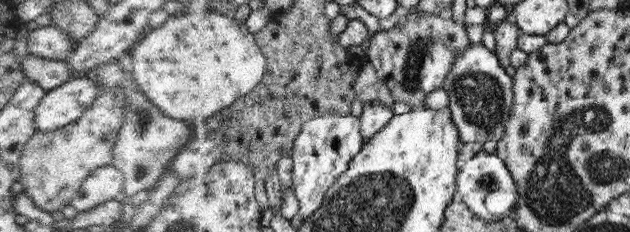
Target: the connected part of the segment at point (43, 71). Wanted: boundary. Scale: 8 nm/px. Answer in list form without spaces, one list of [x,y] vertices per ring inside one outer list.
[[[30,54],[23,61],[22,69],[25,78],[37,82],[45,92],[60,87],[69,79],[75,79],[67,60],[53,60]]]

